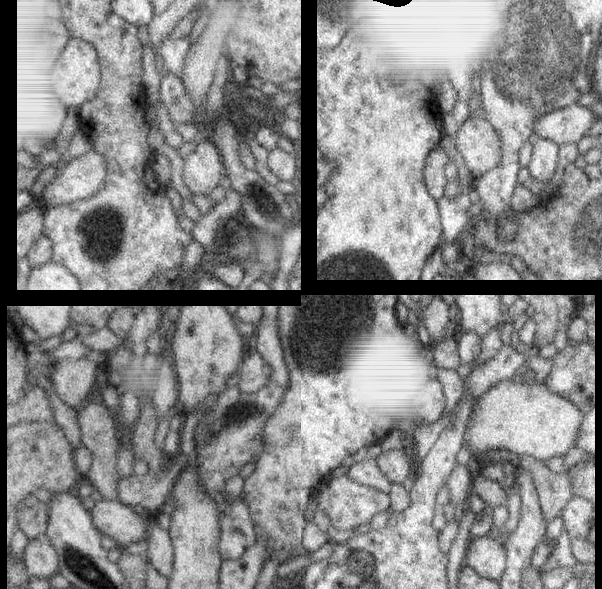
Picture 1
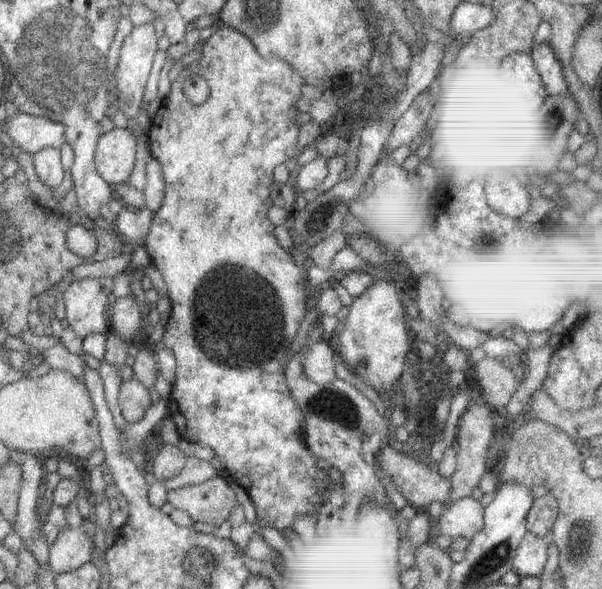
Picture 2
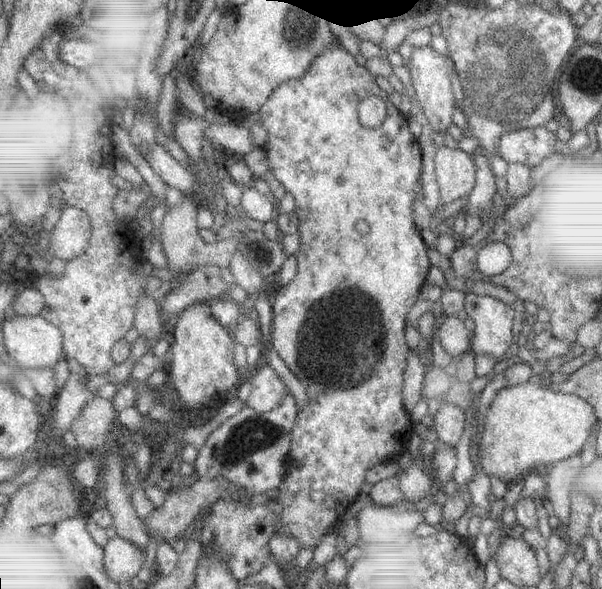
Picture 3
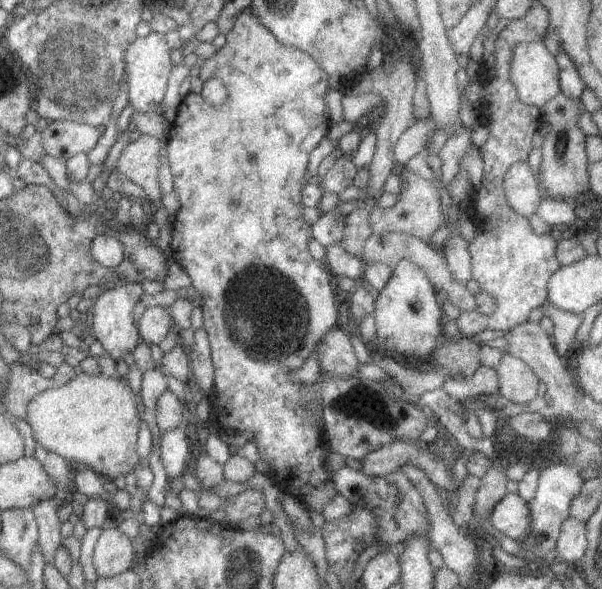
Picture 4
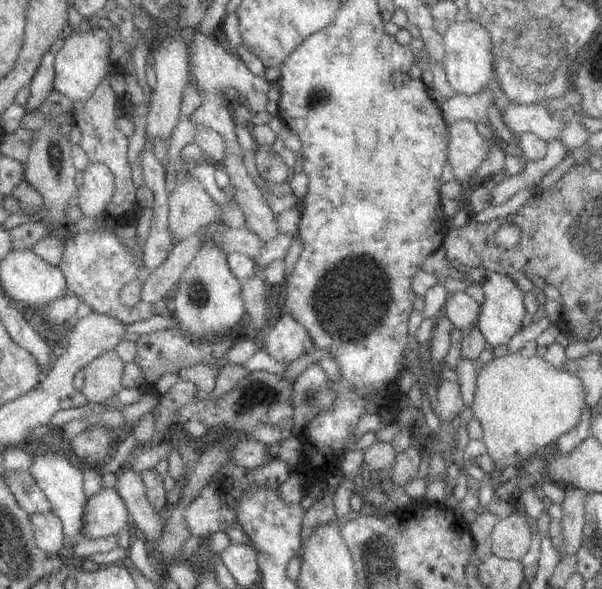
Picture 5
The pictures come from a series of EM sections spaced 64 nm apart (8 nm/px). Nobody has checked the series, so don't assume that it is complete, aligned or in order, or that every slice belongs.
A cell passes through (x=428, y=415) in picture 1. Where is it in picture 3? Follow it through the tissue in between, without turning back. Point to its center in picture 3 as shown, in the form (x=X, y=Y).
(x=448, y=422)

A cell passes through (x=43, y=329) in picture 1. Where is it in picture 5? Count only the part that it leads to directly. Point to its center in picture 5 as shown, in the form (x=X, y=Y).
(x=25, y=276)

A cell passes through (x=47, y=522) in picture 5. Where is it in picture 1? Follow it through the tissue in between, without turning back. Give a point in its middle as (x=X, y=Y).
(x=41, y=558)

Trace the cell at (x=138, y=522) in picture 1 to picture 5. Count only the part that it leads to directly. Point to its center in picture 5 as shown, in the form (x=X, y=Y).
(x=106, y=515)

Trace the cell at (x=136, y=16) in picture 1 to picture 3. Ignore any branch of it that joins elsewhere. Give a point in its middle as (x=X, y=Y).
(x=81, y=53)

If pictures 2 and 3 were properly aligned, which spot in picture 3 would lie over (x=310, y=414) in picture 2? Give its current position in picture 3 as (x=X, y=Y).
(x=273, y=442)

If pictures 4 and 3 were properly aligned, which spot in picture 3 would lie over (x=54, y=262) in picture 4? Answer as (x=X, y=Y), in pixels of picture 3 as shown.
(x=547, y=267)

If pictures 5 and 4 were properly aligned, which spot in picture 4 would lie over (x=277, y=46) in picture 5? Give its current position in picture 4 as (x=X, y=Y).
(x=333, y=56)

